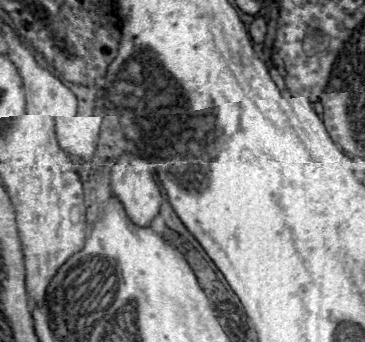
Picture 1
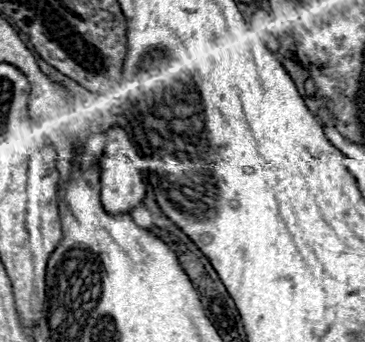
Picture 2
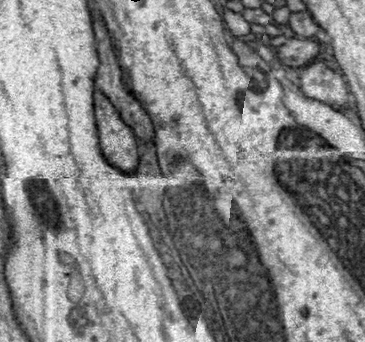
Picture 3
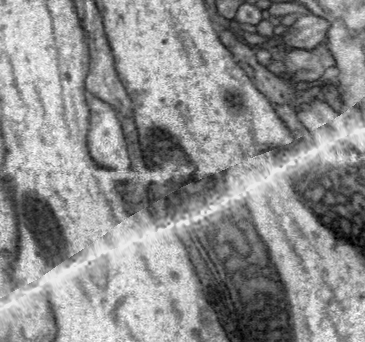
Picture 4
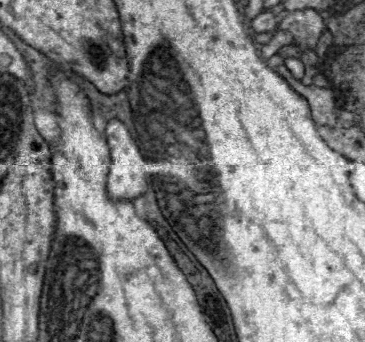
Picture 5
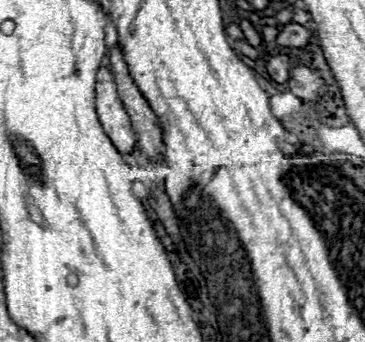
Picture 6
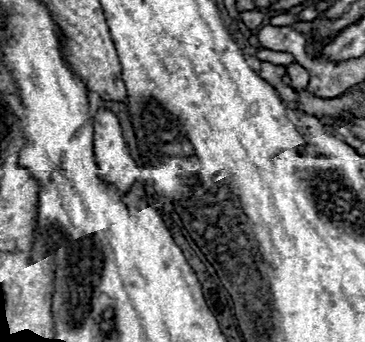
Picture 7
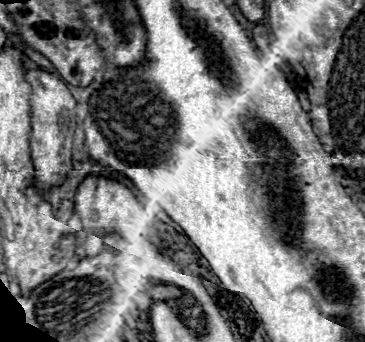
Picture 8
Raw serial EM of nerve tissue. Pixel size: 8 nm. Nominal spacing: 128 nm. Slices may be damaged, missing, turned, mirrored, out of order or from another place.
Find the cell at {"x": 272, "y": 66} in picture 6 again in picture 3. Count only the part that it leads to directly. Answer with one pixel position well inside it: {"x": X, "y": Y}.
{"x": 296, "y": 53}

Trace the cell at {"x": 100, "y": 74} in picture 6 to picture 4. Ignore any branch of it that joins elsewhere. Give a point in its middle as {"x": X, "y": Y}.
{"x": 107, "y": 145}

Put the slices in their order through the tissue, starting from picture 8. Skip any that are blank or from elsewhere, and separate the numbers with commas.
8, 1, 2, 5, 7, 4, 3, 6

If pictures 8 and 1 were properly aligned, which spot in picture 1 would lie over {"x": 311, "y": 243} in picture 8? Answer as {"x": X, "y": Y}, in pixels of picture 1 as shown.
{"x": 329, "y": 251}

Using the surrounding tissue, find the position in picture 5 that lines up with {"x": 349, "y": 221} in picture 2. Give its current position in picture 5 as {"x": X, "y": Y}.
{"x": 346, "y": 222}

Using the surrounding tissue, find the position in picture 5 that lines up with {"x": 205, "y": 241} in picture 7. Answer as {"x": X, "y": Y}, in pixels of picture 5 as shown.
{"x": 194, "y": 246}

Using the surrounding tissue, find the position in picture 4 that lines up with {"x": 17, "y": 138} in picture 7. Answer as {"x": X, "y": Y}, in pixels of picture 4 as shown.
{"x": 14, "y": 140}

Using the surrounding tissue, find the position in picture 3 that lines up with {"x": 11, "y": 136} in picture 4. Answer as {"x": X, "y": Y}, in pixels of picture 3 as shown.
{"x": 23, "y": 142}

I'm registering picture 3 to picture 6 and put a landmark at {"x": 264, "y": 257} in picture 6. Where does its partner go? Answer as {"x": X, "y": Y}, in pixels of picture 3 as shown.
{"x": 268, "y": 248}

